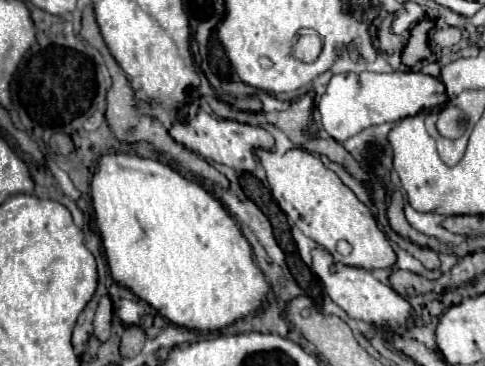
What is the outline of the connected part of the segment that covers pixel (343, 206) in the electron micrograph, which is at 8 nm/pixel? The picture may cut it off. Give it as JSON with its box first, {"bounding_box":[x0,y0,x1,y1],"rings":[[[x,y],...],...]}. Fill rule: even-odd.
{"bounding_box":[255,148,395,270],"rings":[[[255,148],[255,156],[263,164],[271,194],[277,200],[279,208],[287,214],[289,222],[299,226],[305,236],[327,248],[337,262],[365,270],[393,266],[395,252],[385,234],[377,228],[377,222],[371,216],[369,208],[361,204],[357,196],[337,178],[337,174],[325,168],[317,156],[299,148],[287,150],[285,154]],[[341,240],[349,242],[353,248],[345,258],[337,252],[337,242]]]}

